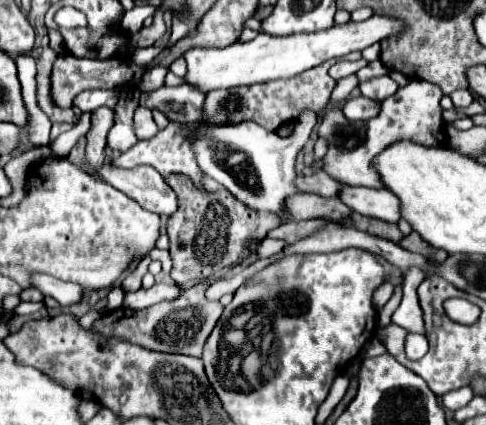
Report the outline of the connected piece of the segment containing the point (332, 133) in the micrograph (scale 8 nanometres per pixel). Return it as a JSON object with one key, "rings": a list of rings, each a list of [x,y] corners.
{"rings":[[[412,80],[406,88],[398,90],[390,98],[382,102],[382,110],[378,116],[358,122],[346,120],[340,106],[328,108],[322,122],[318,124],[318,136],[326,138],[328,152],[324,156],[322,170],[338,180],[340,184],[350,186],[368,186],[368,188],[382,188],[382,180],[374,170],[370,170],[370,162],[374,156],[378,156],[380,150],[390,146],[390,142],[396,142],[400,138],[410,138],[412,142],[444,148],[446,146],[446,134],[444,134],[444,122],[442,122],[442,108],[440,108],[442,90],[430,82],[424,80]]]}

